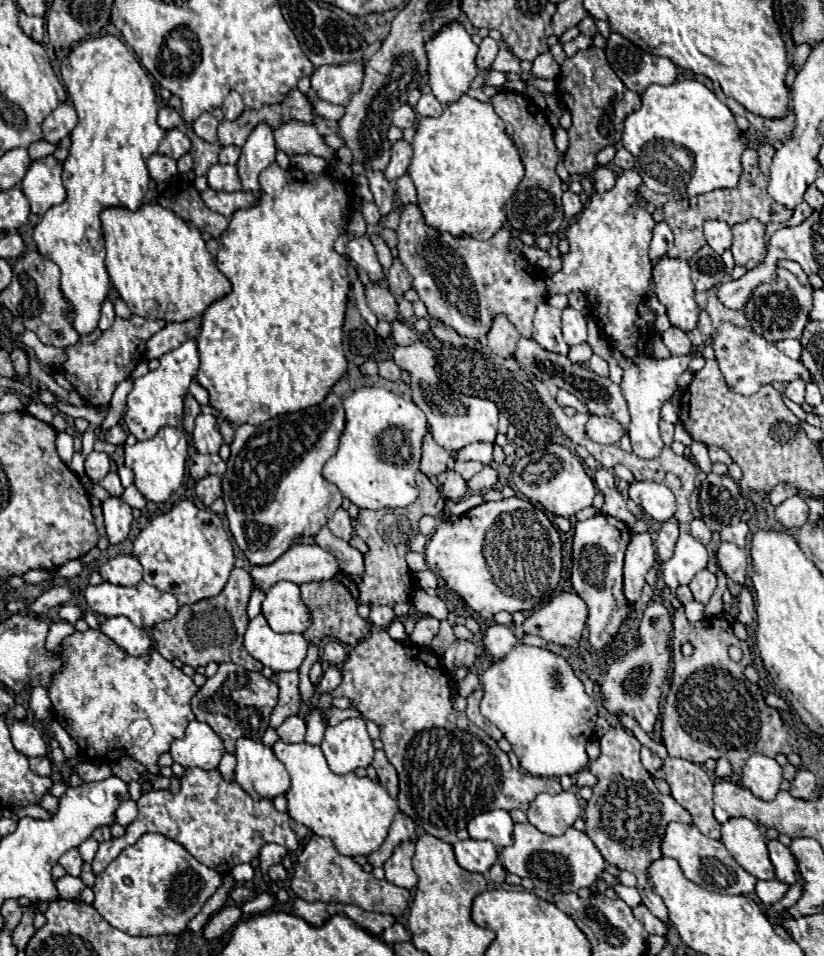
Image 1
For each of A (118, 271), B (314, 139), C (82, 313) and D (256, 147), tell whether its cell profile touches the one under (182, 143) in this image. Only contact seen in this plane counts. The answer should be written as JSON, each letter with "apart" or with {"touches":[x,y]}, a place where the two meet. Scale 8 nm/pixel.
{"A":"apart","B":"apart","C":{"touches":[161,140]},"D":"apart"}

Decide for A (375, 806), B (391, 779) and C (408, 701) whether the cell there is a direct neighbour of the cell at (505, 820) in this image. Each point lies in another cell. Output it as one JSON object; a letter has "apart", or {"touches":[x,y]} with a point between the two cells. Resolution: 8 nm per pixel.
{"A":"apart","B":"apart","C":{"touches":[485,811]}}

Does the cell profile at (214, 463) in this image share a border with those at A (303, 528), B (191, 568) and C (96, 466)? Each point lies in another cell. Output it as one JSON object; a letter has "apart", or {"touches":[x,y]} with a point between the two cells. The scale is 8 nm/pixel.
{"A":{"touches":[226,469]},"B":"apart","C":"apart"}

